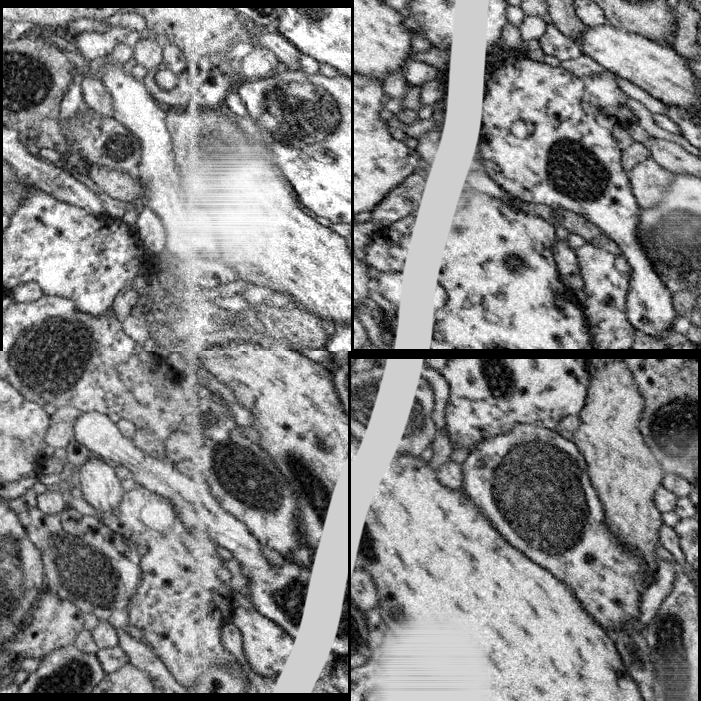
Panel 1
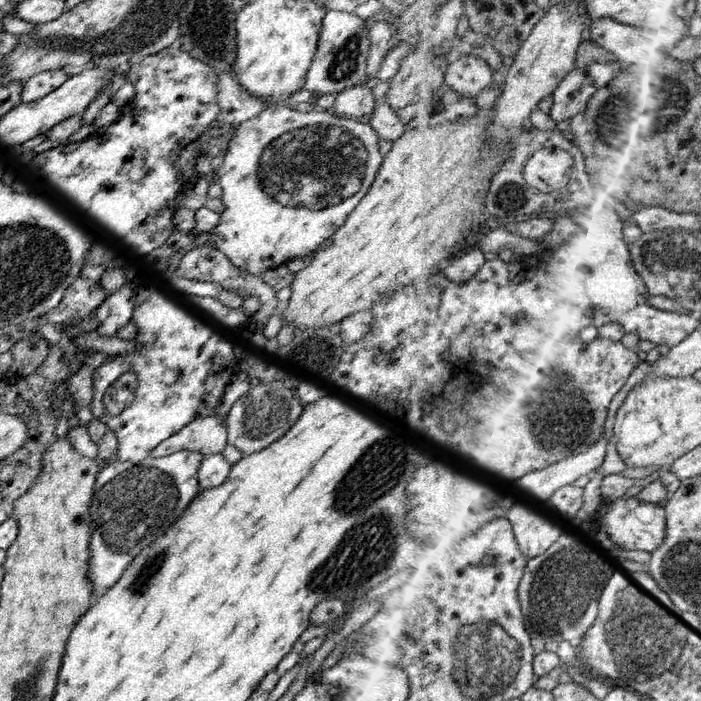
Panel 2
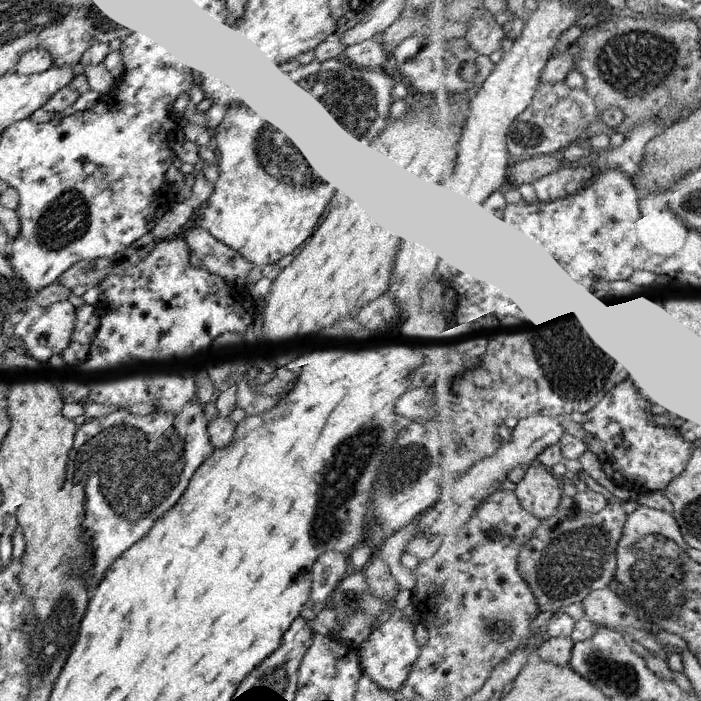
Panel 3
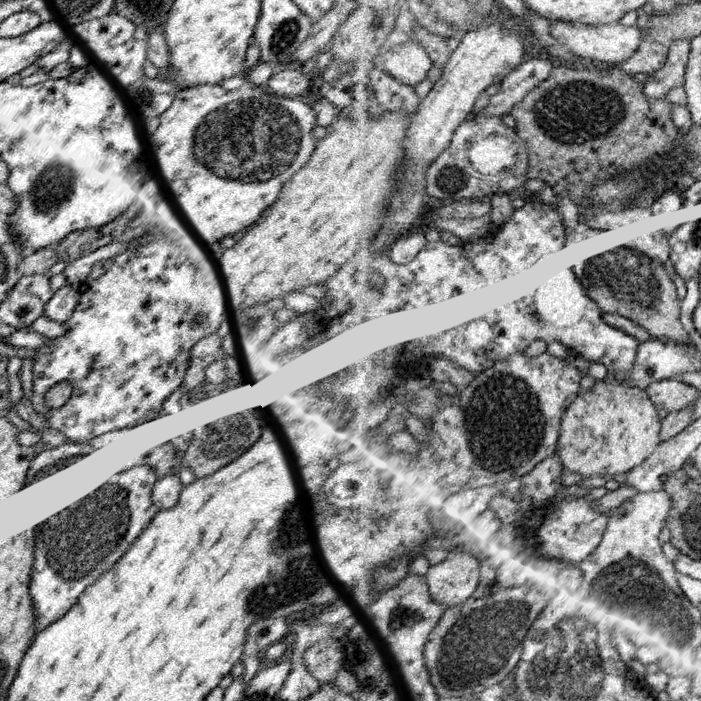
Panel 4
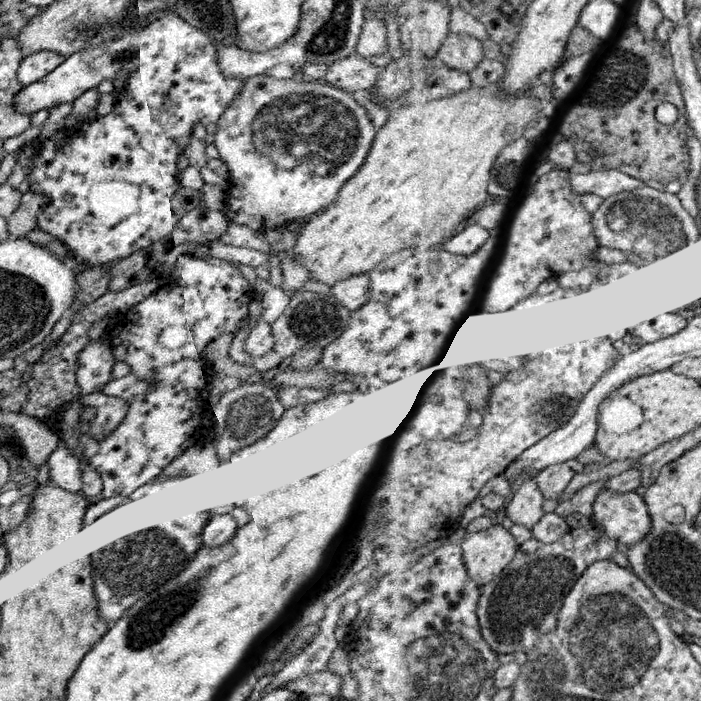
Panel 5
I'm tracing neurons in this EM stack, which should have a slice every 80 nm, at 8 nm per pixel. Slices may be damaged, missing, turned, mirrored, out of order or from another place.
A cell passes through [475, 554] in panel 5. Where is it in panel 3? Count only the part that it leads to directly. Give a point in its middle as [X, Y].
[539, 495]

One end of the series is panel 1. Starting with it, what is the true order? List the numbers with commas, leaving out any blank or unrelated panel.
1, 3, 4, 2, 5

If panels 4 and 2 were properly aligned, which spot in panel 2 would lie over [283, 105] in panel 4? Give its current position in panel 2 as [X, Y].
[346, 130]

